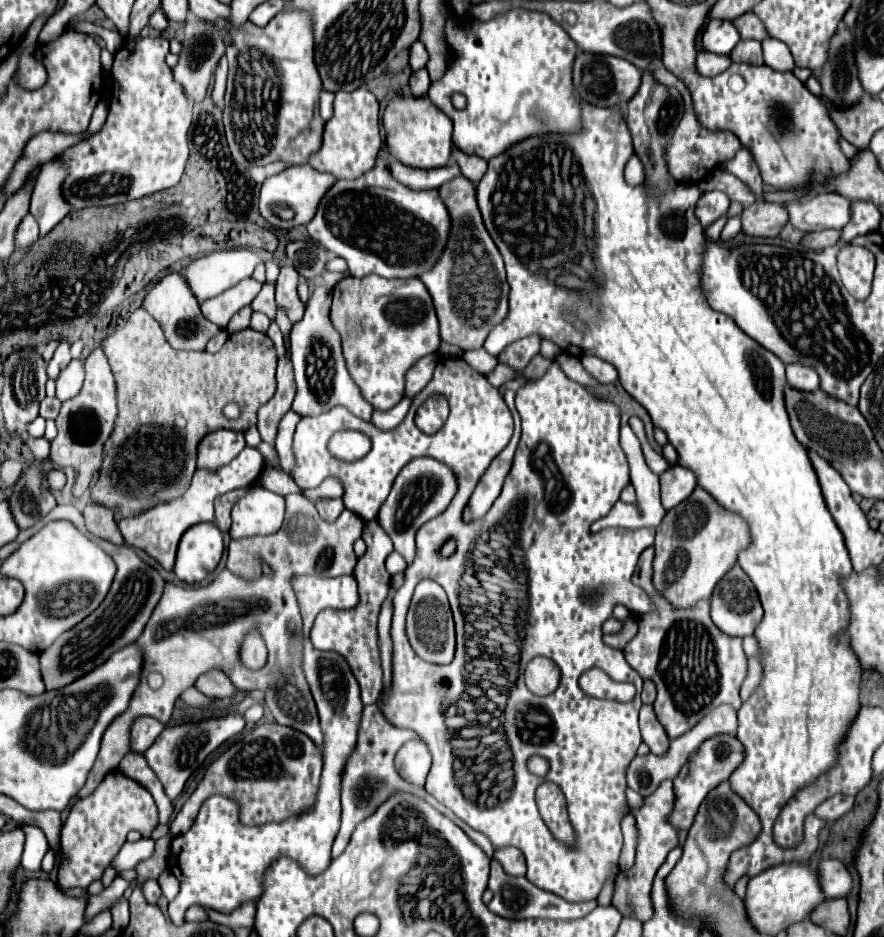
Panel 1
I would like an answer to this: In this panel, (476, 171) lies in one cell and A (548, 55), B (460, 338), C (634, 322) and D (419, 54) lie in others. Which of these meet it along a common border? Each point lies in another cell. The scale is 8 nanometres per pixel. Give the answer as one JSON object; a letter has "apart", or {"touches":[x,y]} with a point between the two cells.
{"A":{"touches":[470,154]},"B":{"touches":[468,179]},"C":{"touches":[485,173]},"D":"apart"}

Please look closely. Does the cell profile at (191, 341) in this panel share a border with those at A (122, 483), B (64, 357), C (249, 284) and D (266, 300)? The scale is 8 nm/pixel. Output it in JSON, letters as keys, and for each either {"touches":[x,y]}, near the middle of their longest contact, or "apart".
{"A":{"touches":[164,334]},"B":"apart","C":{"touches":[206,318]},"D":"apart"}

